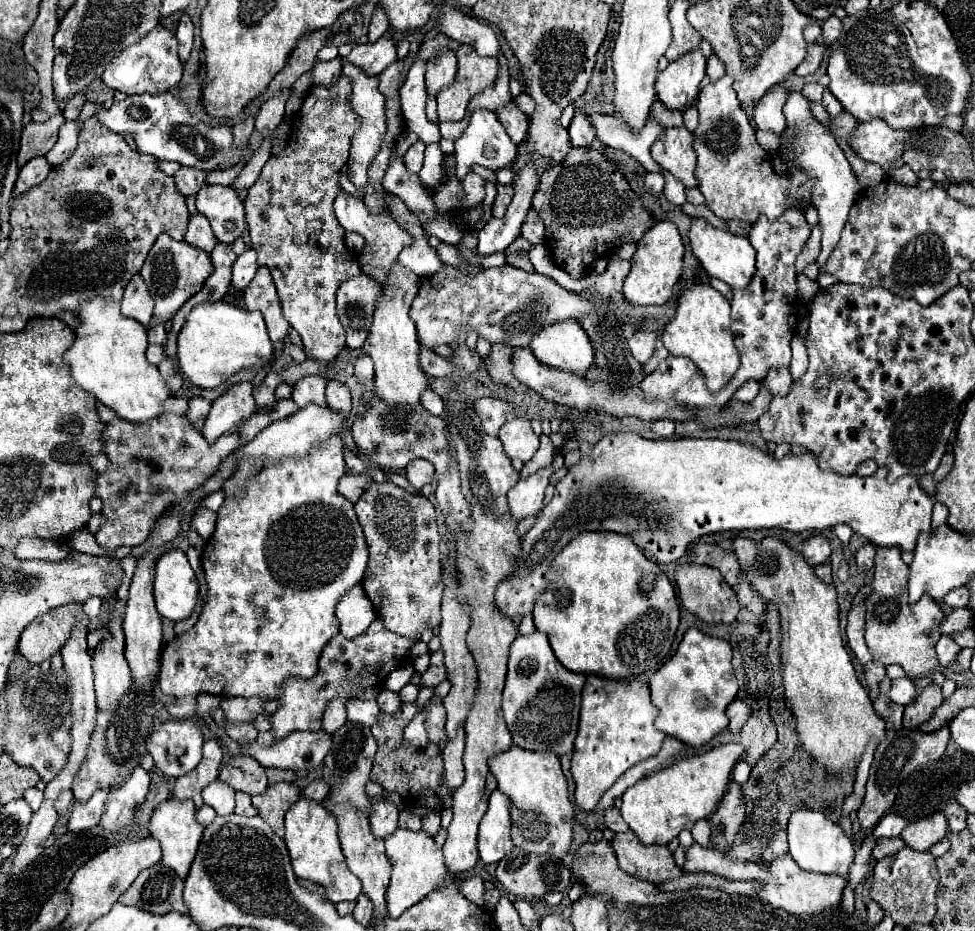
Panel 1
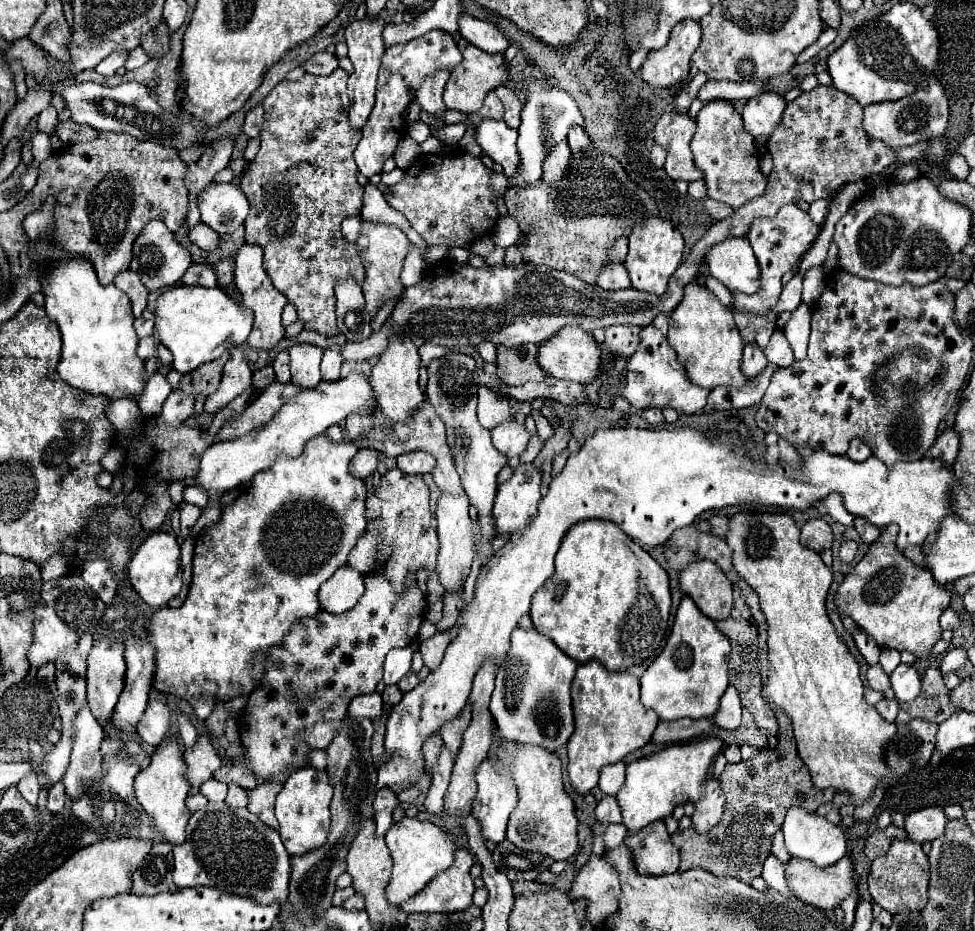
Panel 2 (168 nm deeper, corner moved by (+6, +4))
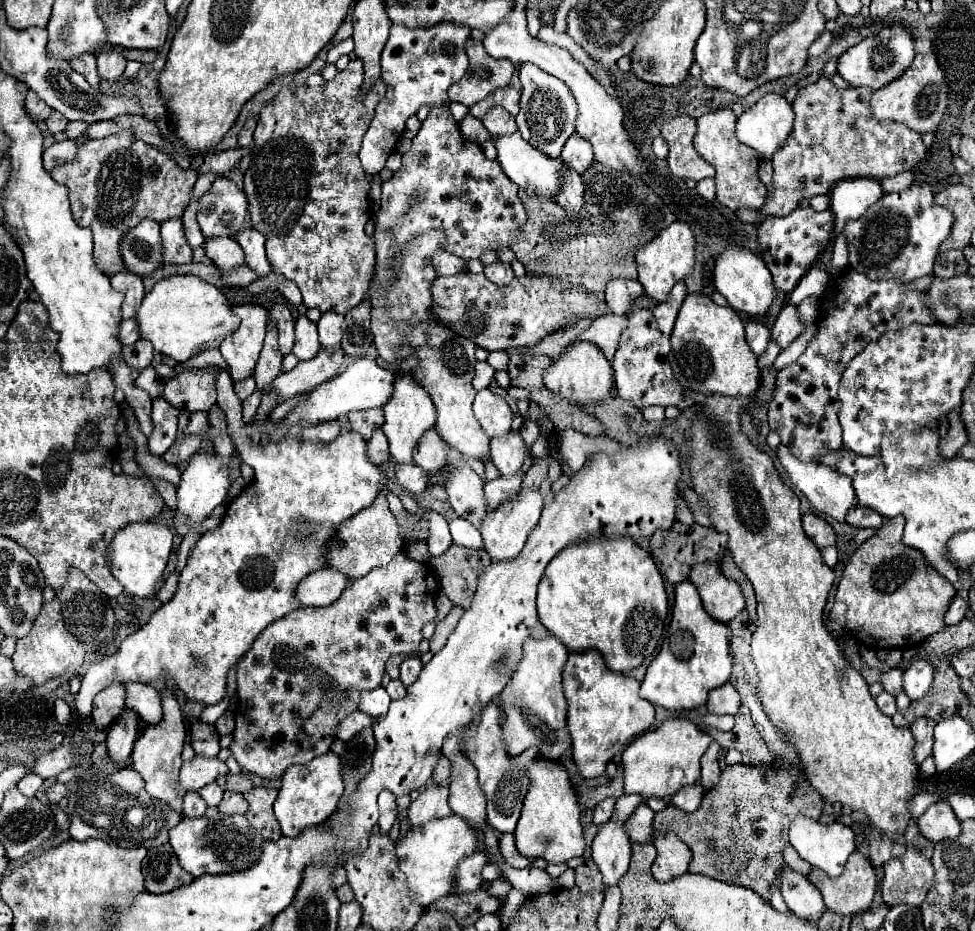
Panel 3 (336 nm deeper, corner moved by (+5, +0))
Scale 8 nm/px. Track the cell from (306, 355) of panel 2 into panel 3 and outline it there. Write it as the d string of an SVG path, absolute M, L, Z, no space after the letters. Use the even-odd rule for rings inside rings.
M299 316L295 320L295 346L293 352L299 360L309 360L319 352L319 336L317 336L317 324L311 322L307 316Z

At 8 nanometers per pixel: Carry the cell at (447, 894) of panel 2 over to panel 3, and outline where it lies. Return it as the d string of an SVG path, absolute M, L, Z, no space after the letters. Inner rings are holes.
M479 850L475 852L473 856L465 858L461 864L459 864L459 870L457 870L457 882L455 882L455 892L471 892L471 890L477 890L483 882L483 876L481 876L481 870L483 866L489 862L487 858L487 852L485 850Z

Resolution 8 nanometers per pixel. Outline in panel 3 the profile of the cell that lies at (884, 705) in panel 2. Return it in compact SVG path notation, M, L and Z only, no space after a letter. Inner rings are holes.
M881 692L877 698L877 706L879 706L879 710L883 712L883 714L887 714L887 716L893 716L895 712L897 712L897 706L895 706L895 698L889 694L889 692Z

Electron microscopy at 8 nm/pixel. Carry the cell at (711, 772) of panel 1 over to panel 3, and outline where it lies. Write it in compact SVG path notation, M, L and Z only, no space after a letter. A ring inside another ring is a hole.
M667 718L659 728L637 736L623 752L625 772L625 794L643 794L645 800L651 796L667 798L687 784L695 784L701 768L699 760L711 744L711 736L703 732L695 722L687 718Z

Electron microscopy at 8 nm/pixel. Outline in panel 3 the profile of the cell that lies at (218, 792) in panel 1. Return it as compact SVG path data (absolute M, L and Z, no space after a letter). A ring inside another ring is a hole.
M213 782L213 784L203 786L203 788L199 790L199 794L203 796L203 800L205 800L209 806L217 806L217 804L221 802L221 798L223 798L223 788L221 788L217 782Z

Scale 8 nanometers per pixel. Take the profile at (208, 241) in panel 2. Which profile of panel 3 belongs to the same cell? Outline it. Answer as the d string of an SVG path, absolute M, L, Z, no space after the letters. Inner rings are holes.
M211 238L205 240L205 254L213 260L213 264L229 274L231 270L245 264L245 254L235 238Z

